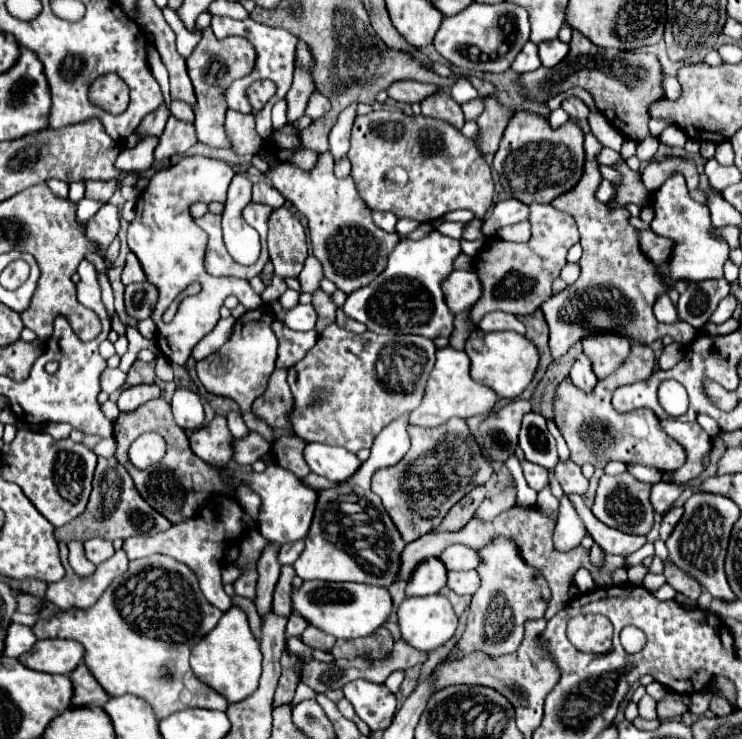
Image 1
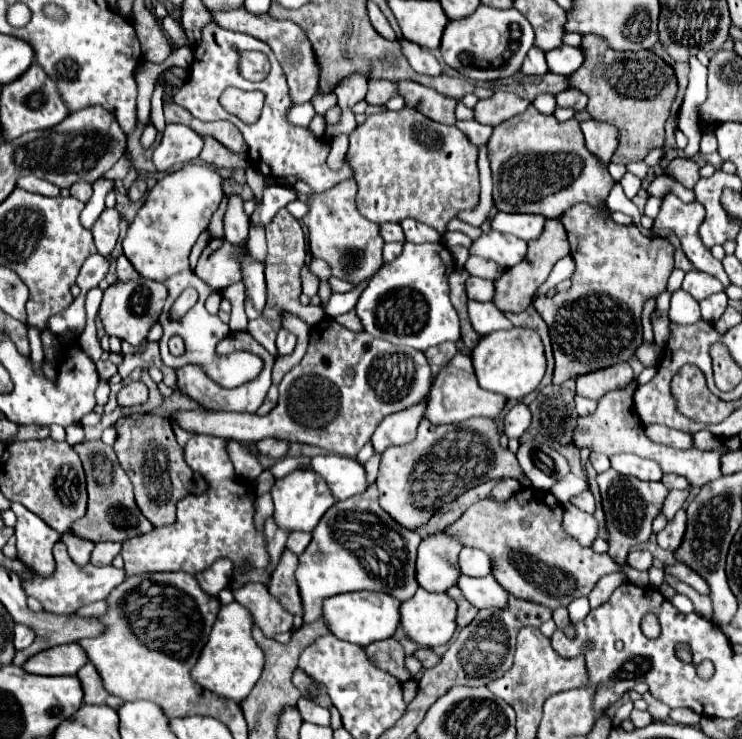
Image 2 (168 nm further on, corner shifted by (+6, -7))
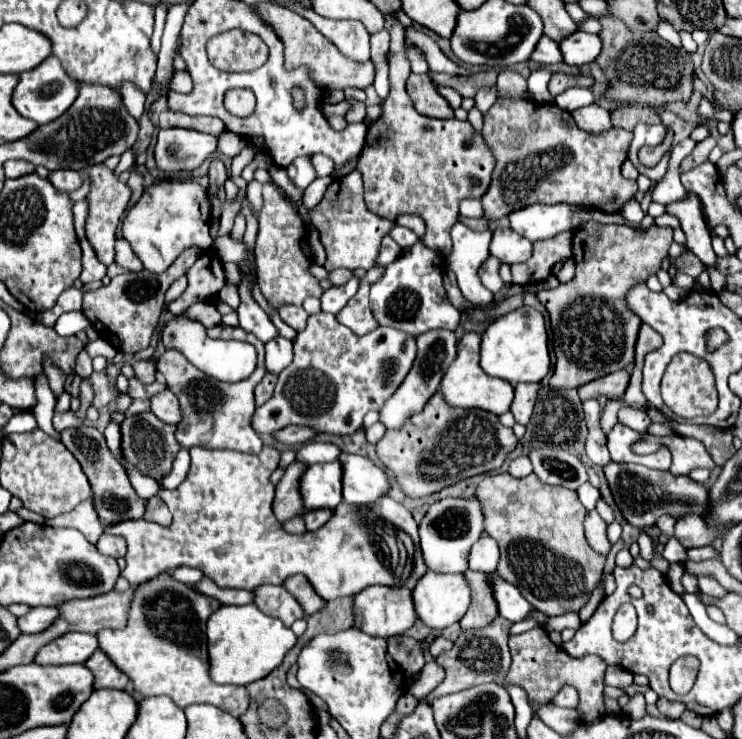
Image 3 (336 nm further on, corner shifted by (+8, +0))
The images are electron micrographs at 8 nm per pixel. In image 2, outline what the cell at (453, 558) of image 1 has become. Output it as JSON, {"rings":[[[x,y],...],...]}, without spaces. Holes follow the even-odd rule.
{"rings":[[[464,547],[460,553],[460,571],[470,577],[484,577],[492,571],[492,561],[484,551]]]}

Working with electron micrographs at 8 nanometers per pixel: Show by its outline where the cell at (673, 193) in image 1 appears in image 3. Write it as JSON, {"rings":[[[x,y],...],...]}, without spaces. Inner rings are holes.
{"rings":[[[686,194],[684,200],[668,204],[666,212],[680,220],[680,226],[686,234],[686,248],[694,252],[704,266],[716,268],[718,256],[712,250],[712,238],[700,210],[700,198],[696,194]]]}

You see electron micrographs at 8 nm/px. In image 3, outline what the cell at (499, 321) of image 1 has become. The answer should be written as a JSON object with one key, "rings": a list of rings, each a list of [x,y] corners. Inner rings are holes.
{"rings":[[[460,222],[452,226],[454,246],[452,246],[452,254],[446,260],[446,266],[456,274],[462,296],[474,306],[494,302],[494,294],[490,294],[490,290],[486,290],[480,278],[476,276],[478,266],[490,256],[488,252],[490,238],[492,238],[490,230],[474,232]]]}

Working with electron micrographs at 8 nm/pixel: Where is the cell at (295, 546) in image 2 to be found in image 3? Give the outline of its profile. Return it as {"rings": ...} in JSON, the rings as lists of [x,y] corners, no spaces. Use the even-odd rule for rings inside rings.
{"rings":[[[308,510],[304,514],[304,522],[306,522],[306,530],[312,532],[312,530],[318,530],[320,526],[324,526],[330,518],[332,510]]]}

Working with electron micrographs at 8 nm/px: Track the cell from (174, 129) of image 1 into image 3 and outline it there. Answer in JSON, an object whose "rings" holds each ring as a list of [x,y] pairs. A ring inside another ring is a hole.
{"rings":[[[166,128],[158,132],[154,148],[156,166],[164,172],[198,168],[214,150],[218,138],[188,128]]]}

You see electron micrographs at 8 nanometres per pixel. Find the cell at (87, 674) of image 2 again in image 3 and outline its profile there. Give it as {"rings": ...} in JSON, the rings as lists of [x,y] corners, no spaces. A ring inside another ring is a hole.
{"rings":[[[96,650],[84,666],[94,674],[94,690],[102,688],[114,688],[114,690],[124,690],[128,684],[126,674],[122,674],[108,658],[102,654],[102,650]]]}

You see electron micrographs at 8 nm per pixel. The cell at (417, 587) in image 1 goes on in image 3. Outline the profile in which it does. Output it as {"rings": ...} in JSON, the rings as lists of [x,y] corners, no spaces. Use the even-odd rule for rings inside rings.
{"rings":[[[444,498],[420,522],[420,546],[426,566],[438,574],[462,574],[468,568],[468,550],[482,536],[484,518],[476,498]]]}

